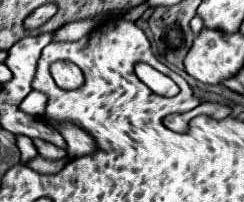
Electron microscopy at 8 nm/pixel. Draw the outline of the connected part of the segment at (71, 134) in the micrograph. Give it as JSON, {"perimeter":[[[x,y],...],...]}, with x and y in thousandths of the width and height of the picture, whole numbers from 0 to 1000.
{"perimeter":[[[221,624],[270,693],[279,782],[287,772],[344,772],[377,743],[377,683],[344,663],[344,644],[311,644],[311,624]]]}

